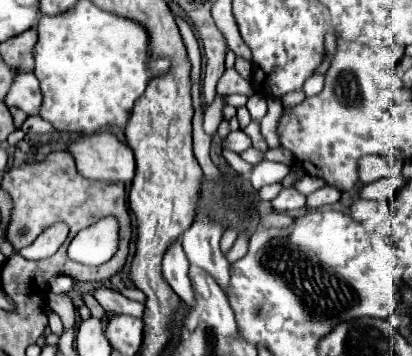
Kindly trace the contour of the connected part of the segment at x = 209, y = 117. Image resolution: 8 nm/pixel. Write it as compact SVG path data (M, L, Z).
M216 96L214 102L206 108L206 112L204 112L204 132L208 136L216 136L216 128L224 120L224 116L222 116L224 106L226 106L226 96Z

